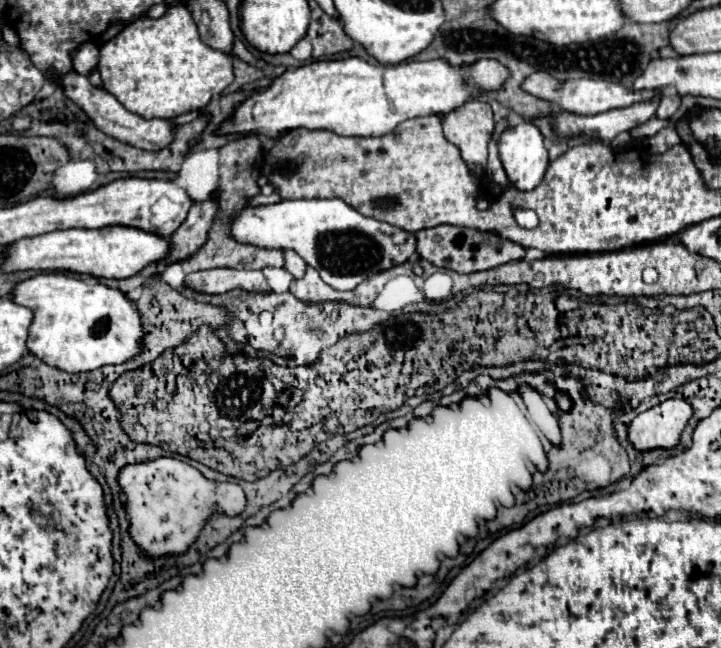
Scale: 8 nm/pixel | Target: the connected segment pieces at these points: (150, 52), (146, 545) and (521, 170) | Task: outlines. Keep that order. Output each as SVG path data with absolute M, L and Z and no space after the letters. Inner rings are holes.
M184 4L168 8L168 12L158 18L138 18L130 26L126 26L118 36L108 40L100 48L98 72L104 82L104 90L108 90L126 110L140 114L144 118L174 118L178 114L204 108L214 94L222 94L226 86L234 80L232 56L214 48L208 48L204 40L200 40L200 32L196 22L192 20L192 12Z
M176 458L130 464L122 468L118 482L128 498L126 512L130 516L130 536L150 556L186 552L214 512L238 516L246 506L244 490L238 484L206 480L196 468Z
M532 122L508 126L500 140L500 160L512 186L520 190L536 188L548 168L548 150L544 136Z

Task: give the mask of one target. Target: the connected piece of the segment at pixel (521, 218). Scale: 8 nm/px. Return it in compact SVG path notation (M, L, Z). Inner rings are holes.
M516 210L514 218L522 228L536 228L536 224L538 224L538 216L532 210Z

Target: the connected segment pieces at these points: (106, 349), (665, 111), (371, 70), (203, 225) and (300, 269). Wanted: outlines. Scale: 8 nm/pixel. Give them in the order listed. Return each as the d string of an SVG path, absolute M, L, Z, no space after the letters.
M38 274L30 280L20 282L14 292L14 302L32 308L34 320L28 334L28 350L38 356L48 366L66 370L66 372L90 372L102 366L116 366L132 360L140 354L144 346L144 328L140 320L140 312L136 312L136 304L120 290L104 286L96 278L80 280L66 274Z
M670 92L670 94L662 96L662 102L656 110L656 118L670 118L678 110L680 102L682 102L682 96L676 94L676 92Z
M346 58L346 60L324 60L312 62L300 68L286 70L278 76L266 90L254 92L250 98L240 102L234 112L220 124L216 130L218 136L226 134L254 134L266 136L268 140L280 138L284 132L292 128L324 128L342 136L384 136L396 128L396 124L430 114L446 114L456 106L470 100L470 92L496 90L508 78L508 70L496 60L480 60L472 66L450 66L444 60L430 62L402 62L396 66L374 66L362 58Z
M214 198L194 204L188 212L188 218L182 222L182 226L172 234L172 250L166 260L184 260L200 250L200 246L206 242L208 232L216 220L218 202Z
M286 250L286 252L284 252L284 260L286 260L284 268L286 268L294 278L302 278L302 276L304 276L308 264L306 264L294 250Z

